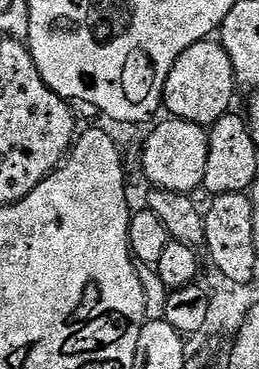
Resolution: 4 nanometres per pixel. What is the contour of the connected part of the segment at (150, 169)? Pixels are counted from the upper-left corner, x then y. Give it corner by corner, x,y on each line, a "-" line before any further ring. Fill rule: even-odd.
170,117
169,122
161,122
149,134
145,142
145,151
141,154
141,166
145,169
145,178
150,187
158,190
170,190
176,194
192,195
207,172
207,148
209,131
199,124
191,124
182,118

